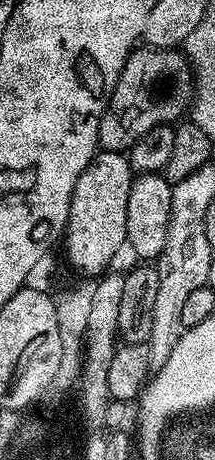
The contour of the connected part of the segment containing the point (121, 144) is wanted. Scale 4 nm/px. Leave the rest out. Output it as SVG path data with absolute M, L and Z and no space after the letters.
M137 47L126 59L108 106L104 108L100 120L99 148L104 151L127 151L134 142L142 139L142 135L146 135L146 131L179 122L193 104L194 70L187 56L179 48Z

